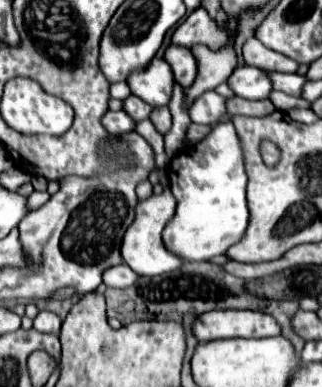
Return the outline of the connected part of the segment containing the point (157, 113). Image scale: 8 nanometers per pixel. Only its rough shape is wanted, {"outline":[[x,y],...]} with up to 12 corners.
{"outline":[[158,107],[150,113],[152,123],[162,135],[172,127],[168,107]]}

